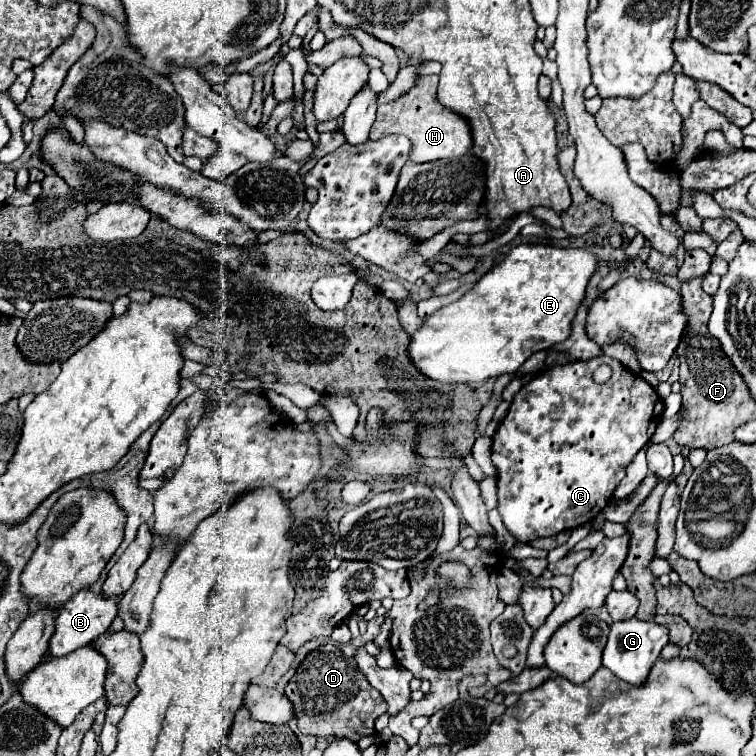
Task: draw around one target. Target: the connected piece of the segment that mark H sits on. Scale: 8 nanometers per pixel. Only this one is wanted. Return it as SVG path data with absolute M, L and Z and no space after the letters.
M422 75L408 93L398 97L388 105L380 105L376 113L376 121L370 131L370 139L380 139L384 135L400 133L412 141L410 159L416 163L436 161L436 159L456 159L472 151L472 129L464 117L444 109L440 101L436 101L438 75Z

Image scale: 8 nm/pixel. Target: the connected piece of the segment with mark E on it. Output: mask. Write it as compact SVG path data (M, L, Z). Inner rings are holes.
M520 243L506 259L490 269L466 295L456 303L438 309L412 335L408 353L416 367L442 383L478 383L504 373L516 373L518 367L536 351L562 343L572 333L572 321L584 301L586 285L598 269L598 257L586 247L564 249L544 243Z

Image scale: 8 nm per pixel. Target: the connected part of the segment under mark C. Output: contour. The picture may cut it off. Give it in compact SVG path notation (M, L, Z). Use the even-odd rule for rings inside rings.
M606 355L586 359L586 361L568 361L564 365L552 365L550 369L544 369L538 375L534 375L530 379L530 383L522 385L522 389L514 395L506 417L502 419L502 423L498 425L498 429L496 429L494 437L492 437L492 463L494 463L496 471L498 471L498 475L496 475L496 481L498 481L498 507L496 509L498 509L500 517L502 517L502 523L506 525L506 529L516 537L516 541L526 541L528 543L528 541L532 541L536 537L550 537L550 535L556 535L560 531L570 531L574 527L590 523L610 503L610 499L614 495L614 489L618 487L618 483L626 475L624 469L634 461L636 453L650 441L650 437L654 435L654 429L658 427L658 423L662 419L662 413L664 413L664 403L658 397L656 389L648 381L644 381L640 375L636 375L634 371L624 369L624 365L620 365L620 361L616 361L612 357L606 357ZM602 363L606 363L612 369L612 377L606 383L600 385L600 383L596 383L592 379L592 375Z

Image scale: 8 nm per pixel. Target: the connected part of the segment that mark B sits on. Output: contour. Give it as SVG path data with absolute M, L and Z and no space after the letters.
M84 589L84 593L76 593L76 597L72 597L72 601L68 601L68 605L64 605L64 609L60 609L56 617L56 631L50 639L48 651L54 657L62 657L82 645L92 643L112 625L118 613L118 605L120 605L120 597L104 597L104 593L94 593L92 589Z

